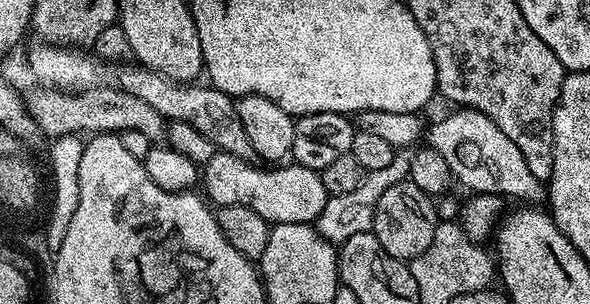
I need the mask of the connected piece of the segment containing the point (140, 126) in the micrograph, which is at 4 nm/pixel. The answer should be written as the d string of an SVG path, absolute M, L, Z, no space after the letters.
M36 86L32 91L32 108L36 113L37 129L45 132L48 138L70 136L73 134L119 134L126 130L139 130L153 142L160 142L166 136L166 121L150 102L142 102L142 98L134 98L134 94L126 94L119 87L100 88L93 86L83 90L57 90L52 86Z

